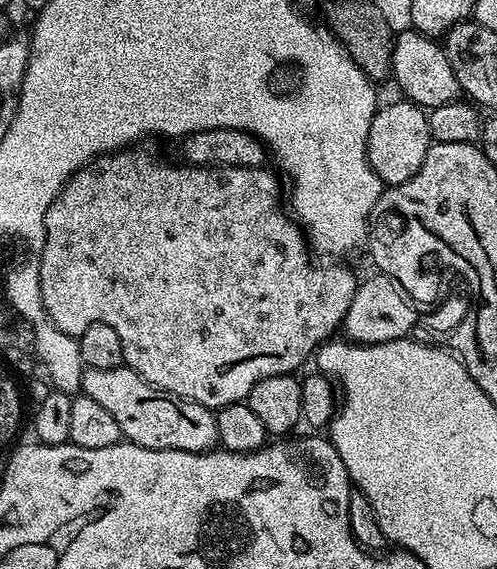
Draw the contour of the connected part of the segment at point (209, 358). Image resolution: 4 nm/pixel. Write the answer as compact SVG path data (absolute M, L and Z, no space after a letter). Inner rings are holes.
M126 147L112 155L96 157L65 182L47 211L45 240L39 249L43 312L53 320L59 331L71 337L80 338L81 333L91 327L91 323L107 323L107 327L115 327L119 339L123 339L123 355L128 368L134 369L140 377L147 379L147 383L163 391L171 391L216 411L244 402L251 387L255 387L259 379L284 373L296 374L297 368L308 357L310 360L336 334L333 333L336 329L338 332L342 328L351 307L351 299L355 299L359 277L347 266L341 265L345 263L329 263L326 269L320 269L309 262L311 249L307 238L301 226L287 212L283 204L283 185L281 193L281 185L277 182L278 174L272 168L244 169L238 165L184 163L177 165L156 161L151 154L144 153L141 147Z

